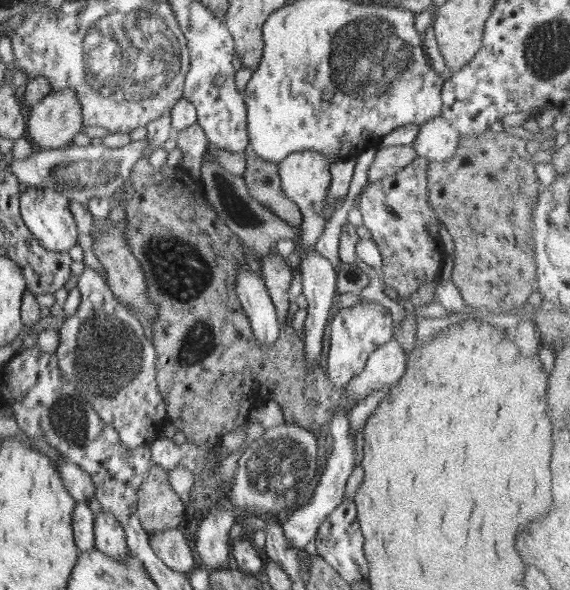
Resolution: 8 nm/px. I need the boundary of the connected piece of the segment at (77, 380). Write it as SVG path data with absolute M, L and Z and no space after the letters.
M85 266L78 276L77 287L81 302L76 312L67 317L59 330L59 345L55 353L60 371L93 404L99 417L116 430L122 446L135 449L141 444L149 444L152 438L156 438L156 434L164 430L164 417L167 415L167 403L162 399L157 386L157 354L153 341L144 333L143 324L114 297L112 289L94 269Z

